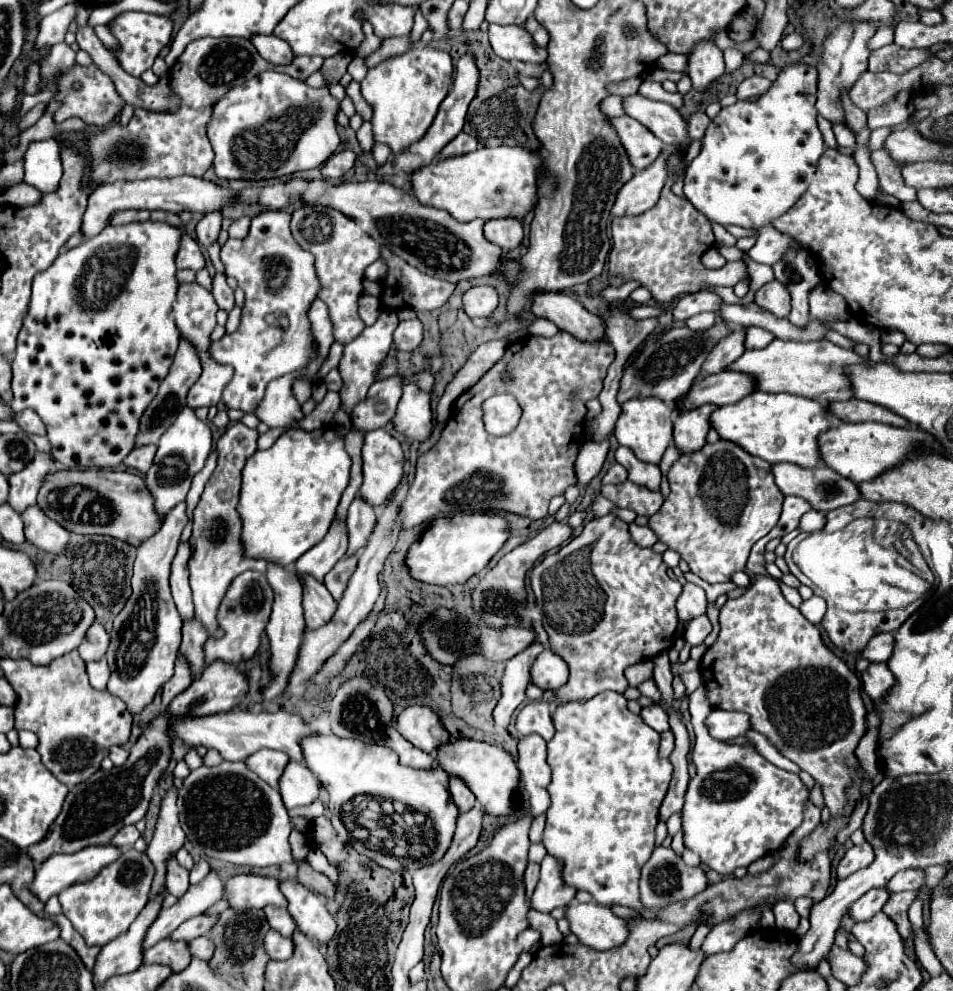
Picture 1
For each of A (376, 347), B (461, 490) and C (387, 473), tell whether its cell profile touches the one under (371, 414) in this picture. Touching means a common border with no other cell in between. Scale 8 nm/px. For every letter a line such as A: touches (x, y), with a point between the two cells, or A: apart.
A: touches (363, 399)
B: apart
C: touches (373, 429)

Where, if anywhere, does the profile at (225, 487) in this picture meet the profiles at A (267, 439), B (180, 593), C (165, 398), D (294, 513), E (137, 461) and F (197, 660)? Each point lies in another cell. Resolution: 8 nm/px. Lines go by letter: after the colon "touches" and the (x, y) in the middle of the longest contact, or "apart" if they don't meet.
A: touches (257, 442)
B: touches (189, 577)
C: apart
D: touches (240, 516)
E: apart
F: touches (202, 625)

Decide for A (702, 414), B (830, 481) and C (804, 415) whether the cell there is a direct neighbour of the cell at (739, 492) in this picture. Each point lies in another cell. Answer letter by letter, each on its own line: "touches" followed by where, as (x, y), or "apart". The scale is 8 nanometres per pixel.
A: touches (695, 450)
B: touches (774, 481)
C: touches (746, 450)

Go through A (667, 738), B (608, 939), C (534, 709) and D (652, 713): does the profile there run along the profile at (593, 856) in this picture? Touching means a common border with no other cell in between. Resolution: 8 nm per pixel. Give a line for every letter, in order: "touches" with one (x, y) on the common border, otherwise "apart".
A: touches (658, 749)
B: touches (601, 904)
C: touches (553, 726)
D: touches (648, 724)

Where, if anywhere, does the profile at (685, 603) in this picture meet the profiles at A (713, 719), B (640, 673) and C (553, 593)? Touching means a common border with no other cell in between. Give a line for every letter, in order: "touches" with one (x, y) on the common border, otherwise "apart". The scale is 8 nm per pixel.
A: apart
B: apart
C: touches (675, 605)

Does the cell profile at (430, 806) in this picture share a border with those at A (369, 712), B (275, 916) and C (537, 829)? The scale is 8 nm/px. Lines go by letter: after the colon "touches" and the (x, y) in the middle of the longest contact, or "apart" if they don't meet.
A: touches (383, 746)
B: apart
C: apart

